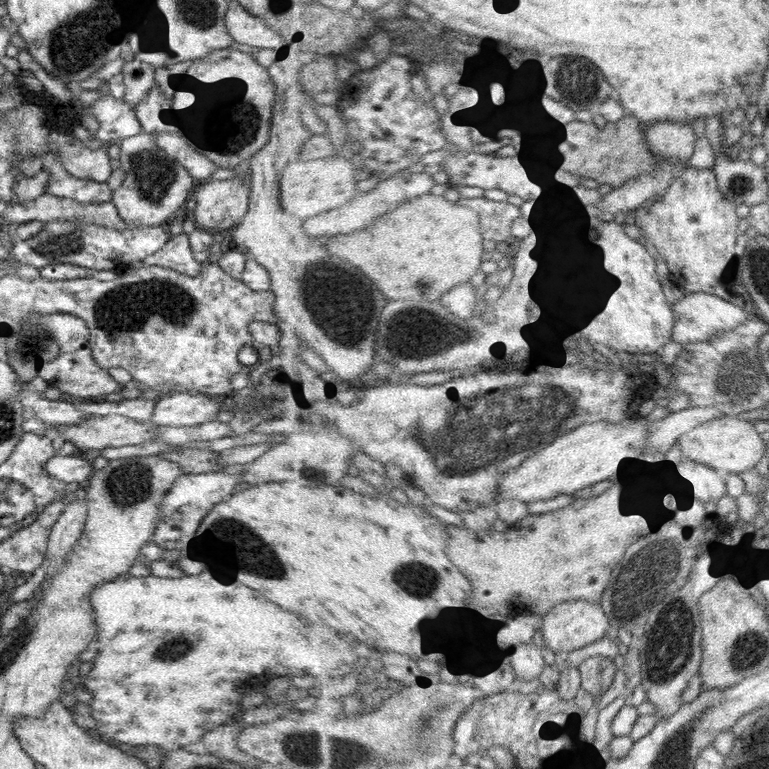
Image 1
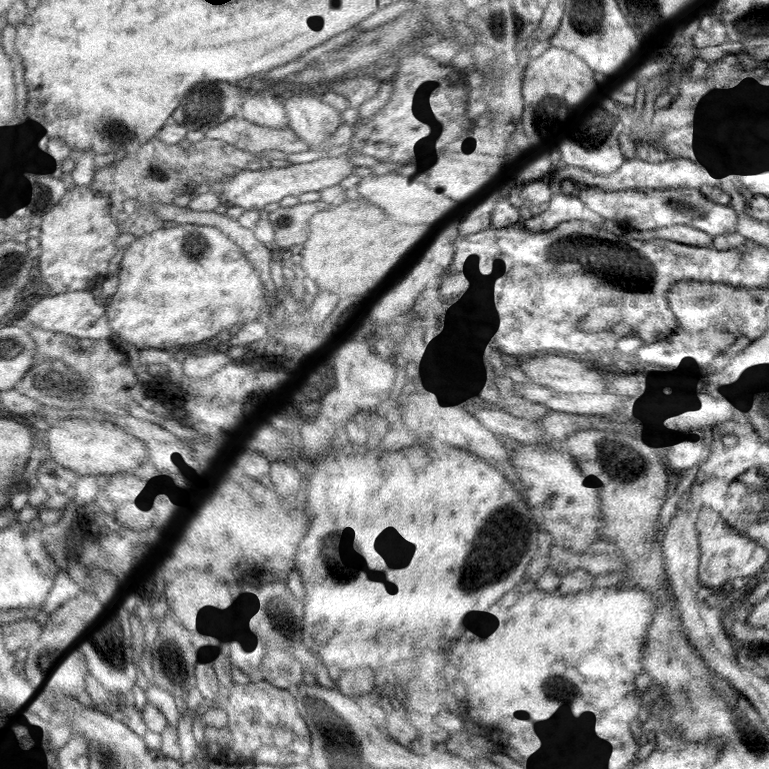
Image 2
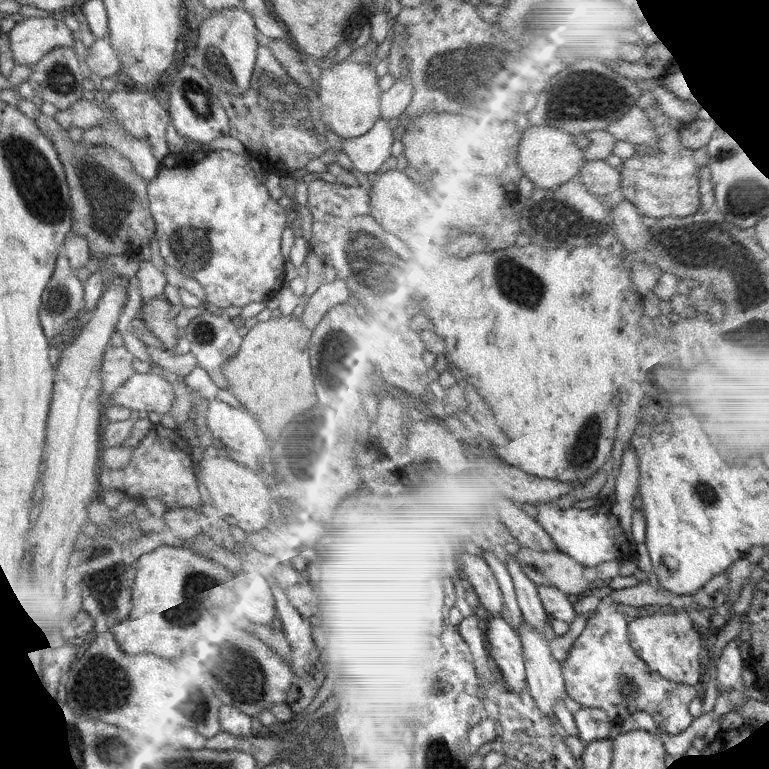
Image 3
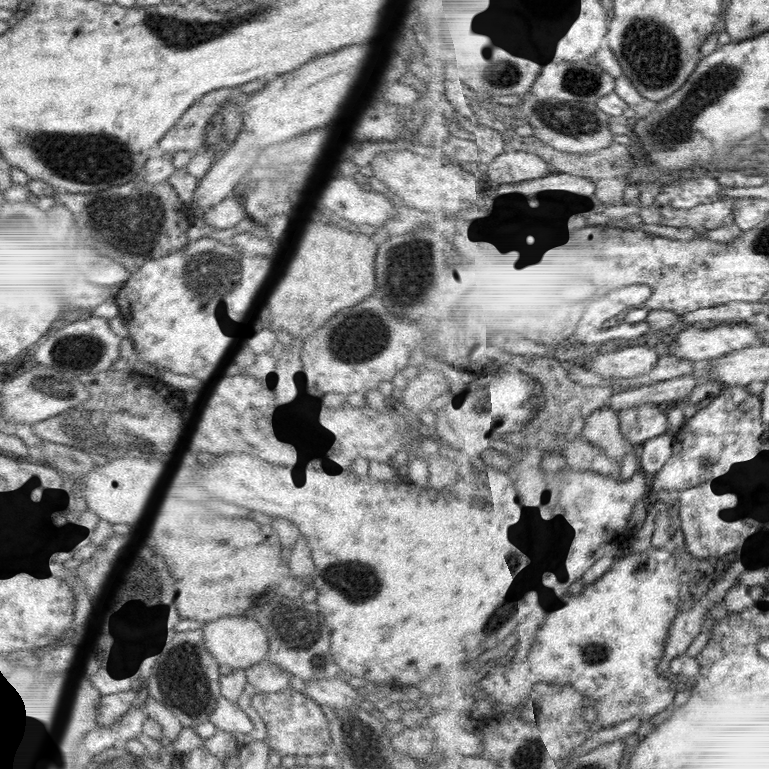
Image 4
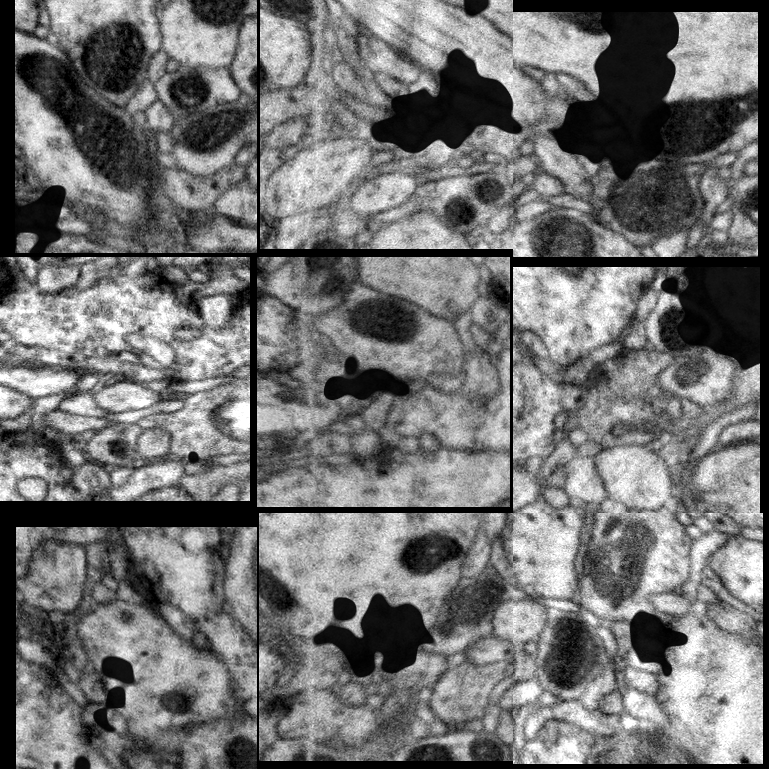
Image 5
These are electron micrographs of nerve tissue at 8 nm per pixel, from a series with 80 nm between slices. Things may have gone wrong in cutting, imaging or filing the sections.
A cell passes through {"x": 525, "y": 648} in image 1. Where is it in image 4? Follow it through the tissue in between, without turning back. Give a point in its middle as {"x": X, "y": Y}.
{"x": 265, "y": 678}

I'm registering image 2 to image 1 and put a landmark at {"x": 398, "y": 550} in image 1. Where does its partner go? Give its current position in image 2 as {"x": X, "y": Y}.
{"x": 359, "y": 523}

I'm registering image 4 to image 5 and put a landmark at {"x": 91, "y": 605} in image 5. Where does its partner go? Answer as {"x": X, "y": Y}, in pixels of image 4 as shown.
{"x": 678, "y": 553}

